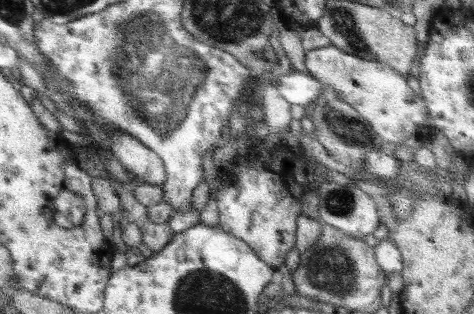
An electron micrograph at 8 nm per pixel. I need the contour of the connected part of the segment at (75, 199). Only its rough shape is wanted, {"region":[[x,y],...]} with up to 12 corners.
{"region":[[70,191],[53,201],[52,214],[61,228],[84,224],[84,198]]}

